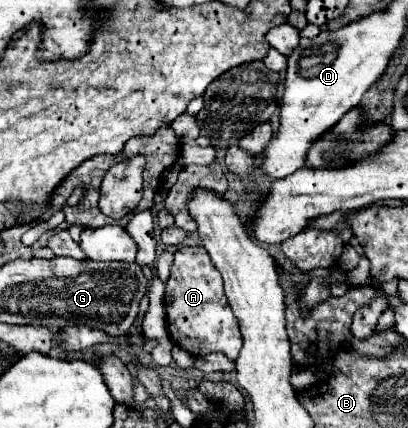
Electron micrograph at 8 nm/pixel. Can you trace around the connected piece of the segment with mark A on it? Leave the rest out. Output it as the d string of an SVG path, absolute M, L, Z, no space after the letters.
M185 246L175 252L171 278L165 284L165 310L171 340L177 346L193 356L221 352L229 360L237 360L243 344L239 324L227 304L221 274L203 246Z

